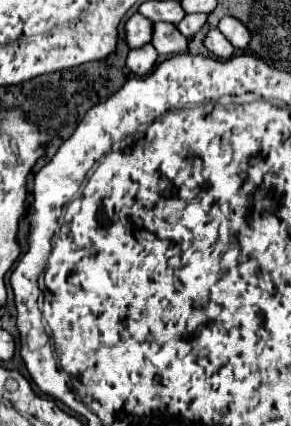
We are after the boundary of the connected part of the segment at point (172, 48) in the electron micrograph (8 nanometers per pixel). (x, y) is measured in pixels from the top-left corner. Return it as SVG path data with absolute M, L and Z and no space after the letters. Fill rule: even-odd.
M154 22L154 34L150 44L158 54L182 54L188 48L188 40L176 30L174 24Z

